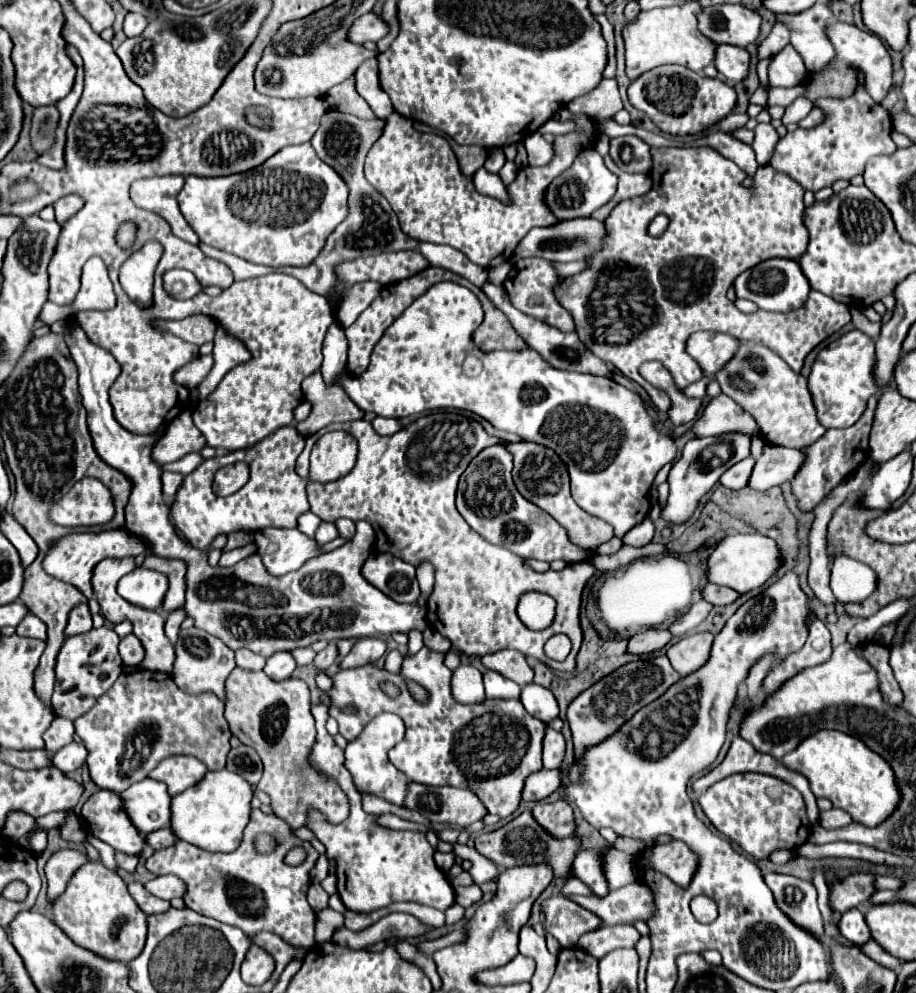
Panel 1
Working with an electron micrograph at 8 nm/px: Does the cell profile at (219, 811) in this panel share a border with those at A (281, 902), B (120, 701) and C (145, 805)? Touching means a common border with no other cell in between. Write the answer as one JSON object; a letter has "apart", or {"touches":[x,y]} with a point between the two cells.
{"A":{"touches":[222,851]},"B":{"touches":[216,769]},"C":{"touches":[170,811]}}

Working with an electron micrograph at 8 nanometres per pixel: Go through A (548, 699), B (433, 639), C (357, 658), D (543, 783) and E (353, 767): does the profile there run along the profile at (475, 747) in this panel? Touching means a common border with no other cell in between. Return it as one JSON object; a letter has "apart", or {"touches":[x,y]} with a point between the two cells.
{"A":{"touches":[531,714]},"B":{"touches":[433,650]},"C":{"touches":[359,666]},"D":{"touches":[525,780]},"E":{"touches":[394,745]}}

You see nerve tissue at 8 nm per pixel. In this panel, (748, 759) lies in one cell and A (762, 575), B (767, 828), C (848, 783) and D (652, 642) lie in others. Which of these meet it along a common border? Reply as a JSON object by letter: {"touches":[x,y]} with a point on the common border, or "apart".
{"A":"apart","B":{"touches":[769,775]},"C":{"touches":[801,775]},"D":"apart"}

